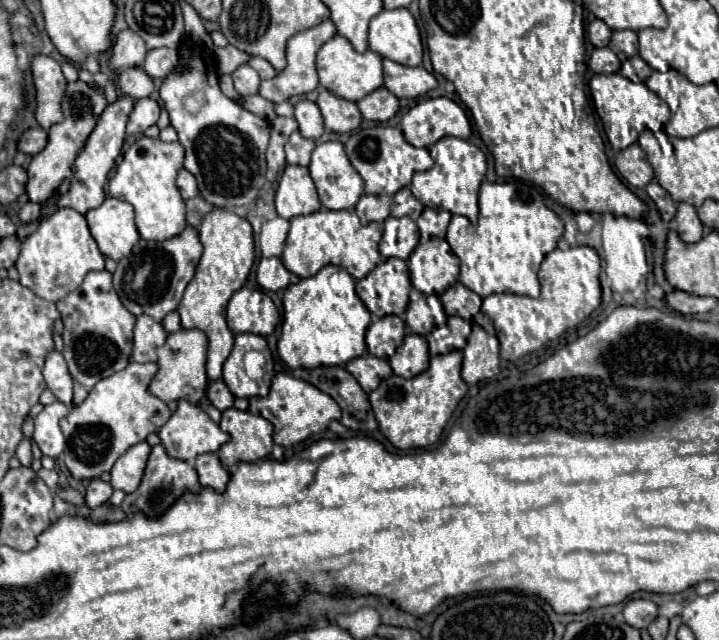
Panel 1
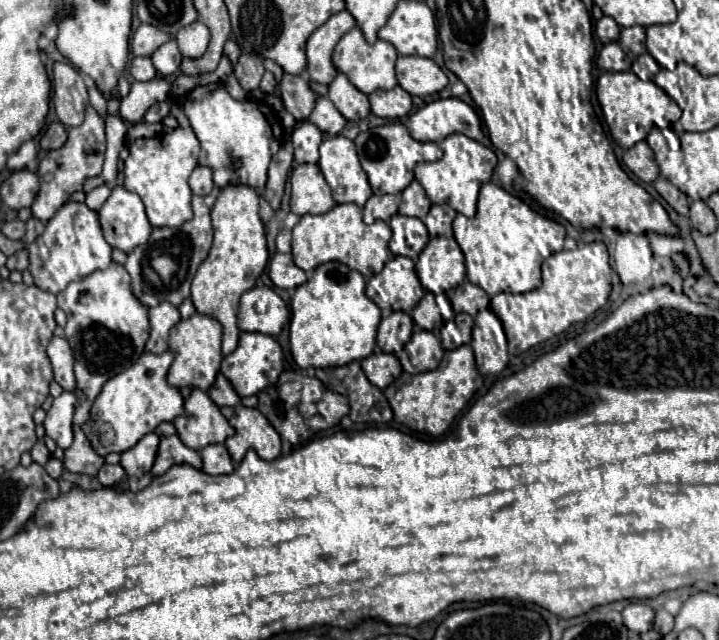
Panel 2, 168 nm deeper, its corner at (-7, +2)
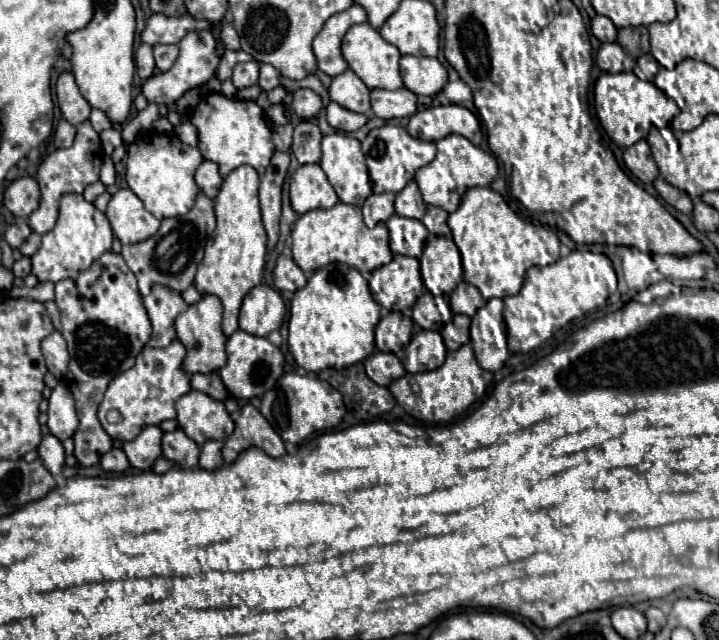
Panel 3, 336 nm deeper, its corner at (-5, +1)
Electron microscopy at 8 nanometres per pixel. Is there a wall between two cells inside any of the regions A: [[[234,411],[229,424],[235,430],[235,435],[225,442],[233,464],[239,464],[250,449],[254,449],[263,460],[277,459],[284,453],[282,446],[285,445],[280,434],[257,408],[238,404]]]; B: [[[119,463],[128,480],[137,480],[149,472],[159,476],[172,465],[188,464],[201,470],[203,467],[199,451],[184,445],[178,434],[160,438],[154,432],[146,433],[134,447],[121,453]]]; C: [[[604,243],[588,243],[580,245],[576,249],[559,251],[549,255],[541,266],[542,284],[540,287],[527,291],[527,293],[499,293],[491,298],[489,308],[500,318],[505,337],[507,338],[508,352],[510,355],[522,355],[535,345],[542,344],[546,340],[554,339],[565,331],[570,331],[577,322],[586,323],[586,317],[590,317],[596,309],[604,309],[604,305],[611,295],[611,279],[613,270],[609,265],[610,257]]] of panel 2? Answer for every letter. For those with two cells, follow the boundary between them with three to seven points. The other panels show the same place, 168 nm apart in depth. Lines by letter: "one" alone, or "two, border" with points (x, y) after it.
A: one
B: two, border (161, 438), (150, 469), (151, 471)
C: one

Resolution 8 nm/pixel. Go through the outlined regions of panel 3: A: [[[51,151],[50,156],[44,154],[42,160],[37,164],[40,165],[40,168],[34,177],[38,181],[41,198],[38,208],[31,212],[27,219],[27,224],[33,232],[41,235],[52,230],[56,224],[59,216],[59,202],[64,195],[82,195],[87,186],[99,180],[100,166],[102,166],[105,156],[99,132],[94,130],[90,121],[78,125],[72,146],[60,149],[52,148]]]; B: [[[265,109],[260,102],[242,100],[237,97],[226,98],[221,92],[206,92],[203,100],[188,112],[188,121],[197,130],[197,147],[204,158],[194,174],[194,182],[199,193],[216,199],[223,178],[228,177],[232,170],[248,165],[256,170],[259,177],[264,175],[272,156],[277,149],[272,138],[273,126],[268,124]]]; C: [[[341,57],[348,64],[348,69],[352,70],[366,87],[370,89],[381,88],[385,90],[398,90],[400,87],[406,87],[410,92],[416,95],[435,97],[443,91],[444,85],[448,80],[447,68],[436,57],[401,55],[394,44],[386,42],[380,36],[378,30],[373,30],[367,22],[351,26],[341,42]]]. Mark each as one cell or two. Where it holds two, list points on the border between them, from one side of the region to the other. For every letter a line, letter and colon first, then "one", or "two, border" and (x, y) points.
A: one
B: two, border (204, 160), (213, 161), (222, 178)
C: two, border (401, 55), (398, 70), (403, 86)

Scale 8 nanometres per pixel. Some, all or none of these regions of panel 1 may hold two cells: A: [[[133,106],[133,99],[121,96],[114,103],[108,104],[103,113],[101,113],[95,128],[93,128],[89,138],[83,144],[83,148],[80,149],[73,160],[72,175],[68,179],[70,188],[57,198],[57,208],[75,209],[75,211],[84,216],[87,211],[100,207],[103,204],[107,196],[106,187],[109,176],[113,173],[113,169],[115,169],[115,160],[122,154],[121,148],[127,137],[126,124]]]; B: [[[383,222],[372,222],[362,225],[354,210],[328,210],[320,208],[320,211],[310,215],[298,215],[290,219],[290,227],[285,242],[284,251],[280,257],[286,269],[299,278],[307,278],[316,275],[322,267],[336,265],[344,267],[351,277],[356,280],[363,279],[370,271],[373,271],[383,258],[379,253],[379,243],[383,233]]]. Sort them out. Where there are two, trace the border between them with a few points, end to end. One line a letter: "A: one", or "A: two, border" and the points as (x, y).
A: one
B: one

